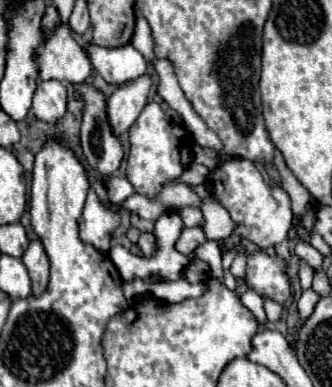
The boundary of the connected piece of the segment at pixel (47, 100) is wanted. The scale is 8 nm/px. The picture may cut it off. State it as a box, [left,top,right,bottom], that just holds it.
[33,81,67,123]

